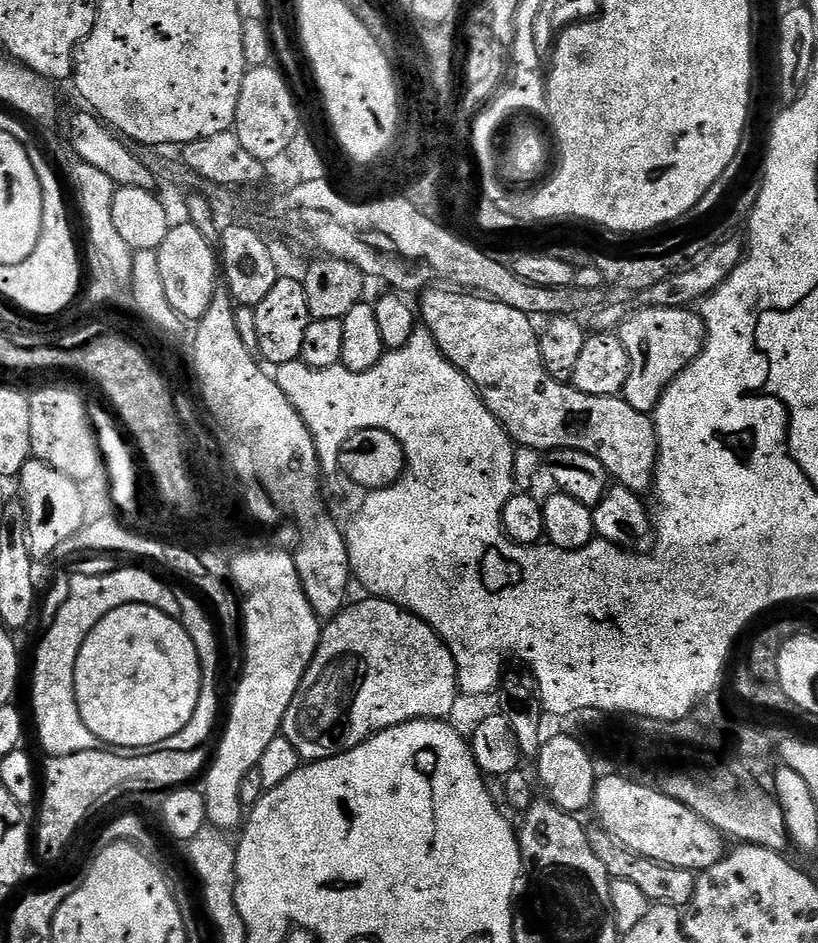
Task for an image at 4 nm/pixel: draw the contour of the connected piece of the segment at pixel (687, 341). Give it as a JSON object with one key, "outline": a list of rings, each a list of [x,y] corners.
{"outline":[[[641,307],[627,317],[618,329],[620,341],[626,346],[630,370],[622,399],[634,410],[651,413],[670,382],[704,349],[704,317],[688,308]]]}

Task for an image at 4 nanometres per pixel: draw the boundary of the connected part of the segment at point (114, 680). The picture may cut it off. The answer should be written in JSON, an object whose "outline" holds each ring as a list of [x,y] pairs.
{"outline":[[[127,604],[110,610],[82,642],[74,670],[74,694],[82,722],[86,722],[90,734],[100,737],[101,745],[112,750],[135,750],[174,738],[194,718],[203,681],[198,650],[194,650],[194,642],[190,642],[190,634],[179,619],[162,614],[154,606]]]}

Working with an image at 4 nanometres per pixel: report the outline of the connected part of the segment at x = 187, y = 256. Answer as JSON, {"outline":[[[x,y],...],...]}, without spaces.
{"outline":[[[191,223],[169,228],[162,246],[156,249],[158,269],[162,276],[166,299],[185,321],[198,322],[210,310],[210,302],[218,290],[217,249]]]}

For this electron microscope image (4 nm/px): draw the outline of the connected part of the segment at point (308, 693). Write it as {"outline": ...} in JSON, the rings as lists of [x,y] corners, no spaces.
{"outline":[[[363,598],[357,604],[349,603],[344,611],[332,617],[323,625],[320,633],[320,644],[316,648],[314,658],[310,666],[304,671],[302,682],[294,694],[294,702],[290,702],[290,710],[286,710],[286,718],[282,735],[290,742],[294,742],[294,750],[298,750],[301,761],[325,760],[331,756],[342,754],[346,750],[354,750],[362,742],[366,742],[376,732],[387,728],[393,728],[399,724],[405,724],[411,720],[444,720],[456,708],[456,696],[458,697],[458,685],[456,682],[456,663],[450,654],[450,650],[440,640],[440,636],[426,622],[422,622],[413,612],[406,612],[394,602],[379,598]]]}

